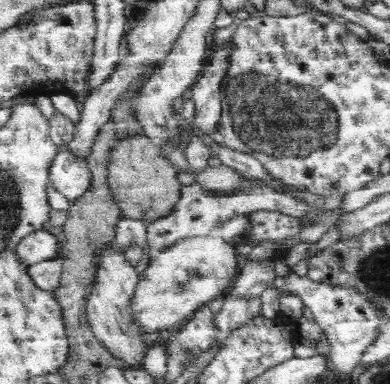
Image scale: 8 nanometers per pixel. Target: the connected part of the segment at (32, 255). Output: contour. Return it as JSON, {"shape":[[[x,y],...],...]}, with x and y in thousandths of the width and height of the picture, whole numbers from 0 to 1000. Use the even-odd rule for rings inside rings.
{"shape":[[[105,596],[59,622],[44,638],[41,654],[51,685],[74,695],[149,669],[151,628],[146,628],[146,612]]]}

